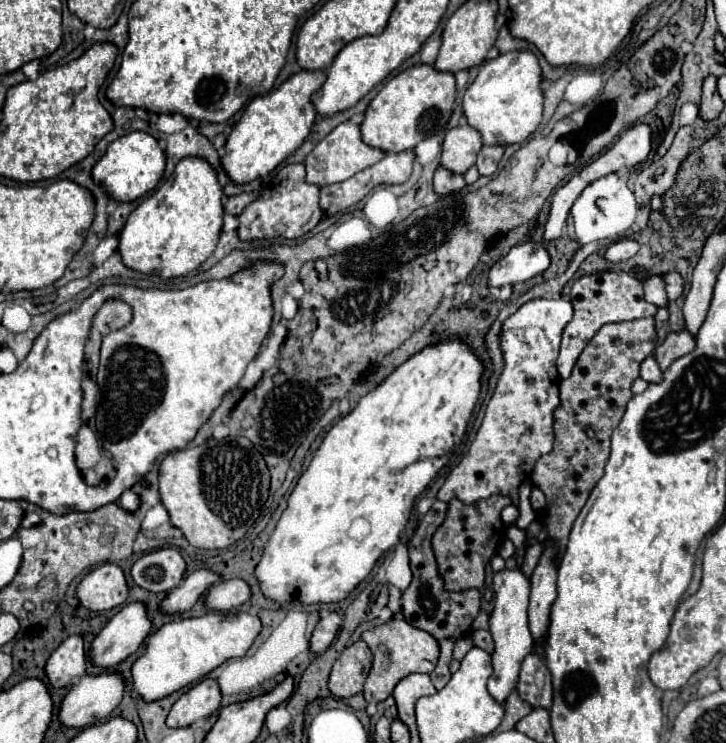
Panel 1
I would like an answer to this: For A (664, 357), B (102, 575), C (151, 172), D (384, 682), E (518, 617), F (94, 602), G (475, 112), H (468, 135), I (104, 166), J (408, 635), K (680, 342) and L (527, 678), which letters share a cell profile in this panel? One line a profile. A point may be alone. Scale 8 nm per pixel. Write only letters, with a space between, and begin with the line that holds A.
A K
B F
C I
D J
E
G
H
L

